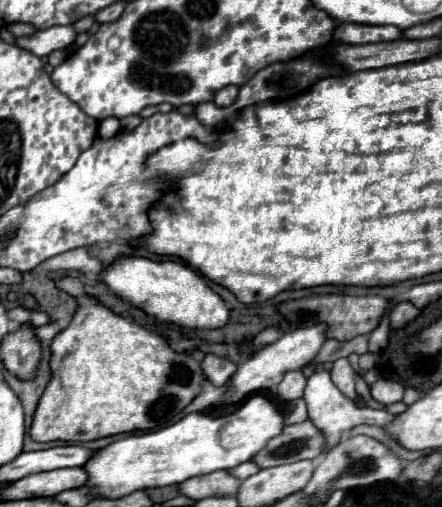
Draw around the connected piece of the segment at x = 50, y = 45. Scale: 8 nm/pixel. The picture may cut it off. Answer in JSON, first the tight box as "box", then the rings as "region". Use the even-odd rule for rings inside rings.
{"box":[16,25,76,57],"region":[[[64,25],[64,27],[50,27],[44,31],[36,31],[28,37],[18,37],[16,45],[20,49],[26,49],[30,53],[34,53],[36,57],[44,57],[56,49],[66,49],[76,37],[76,31],[72,25]]]}

